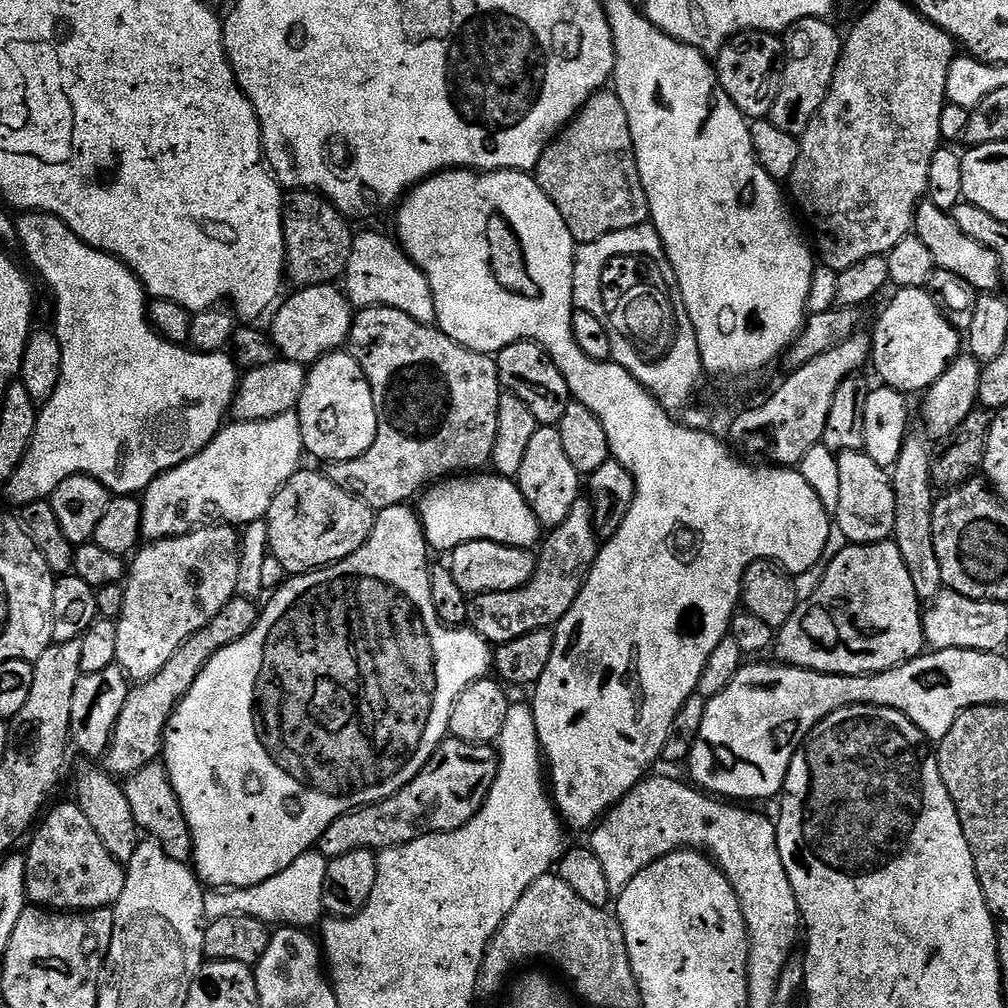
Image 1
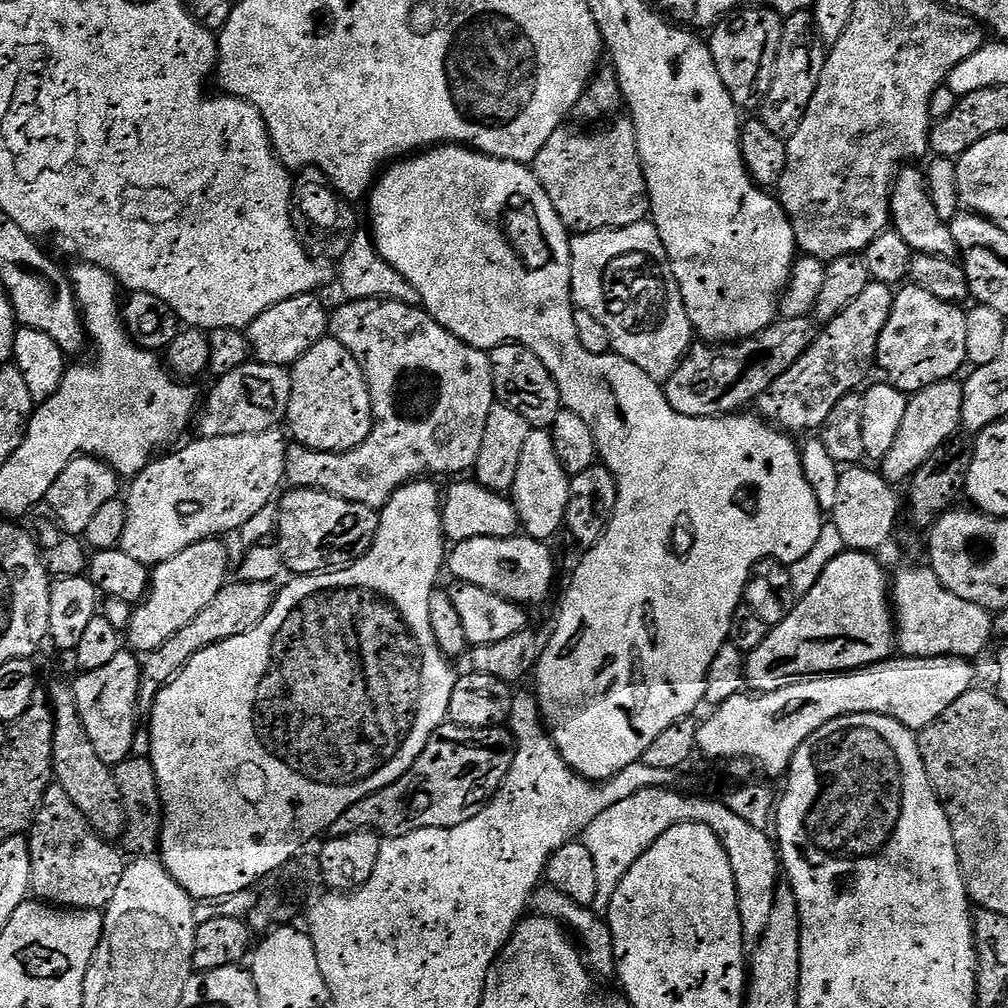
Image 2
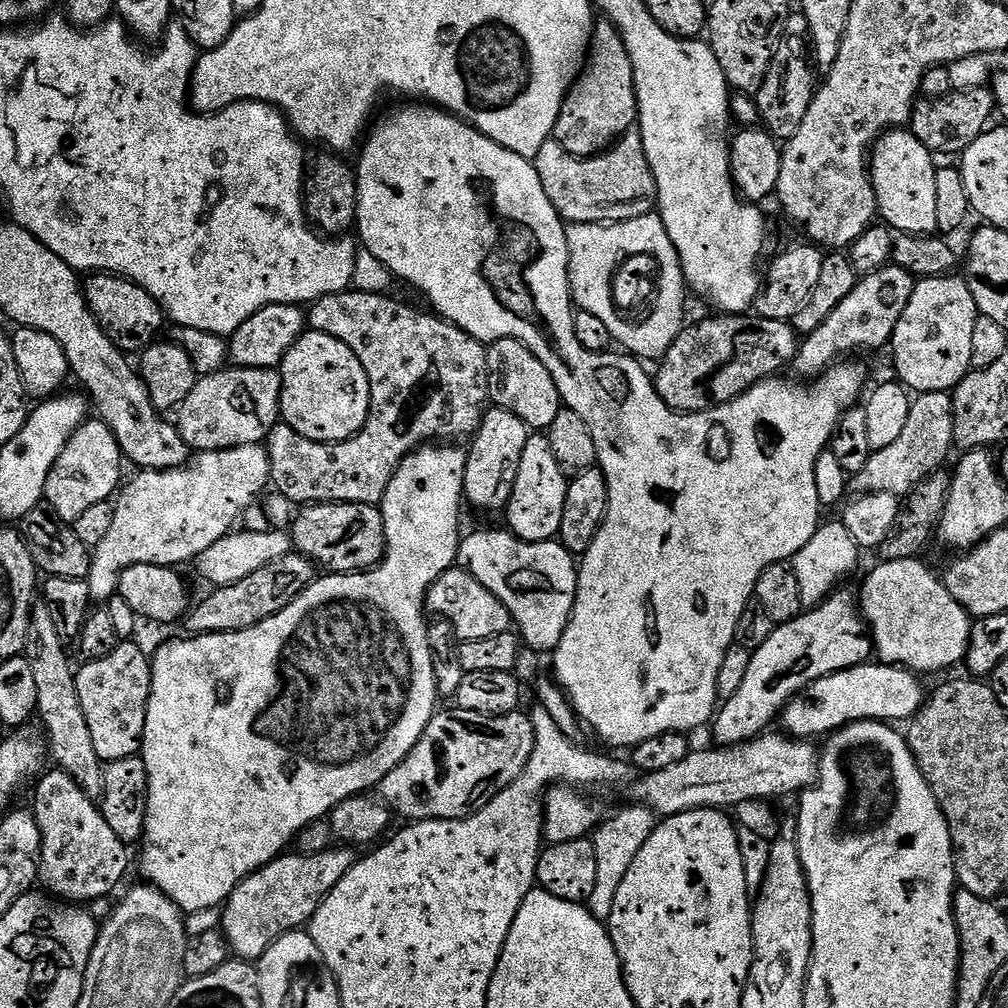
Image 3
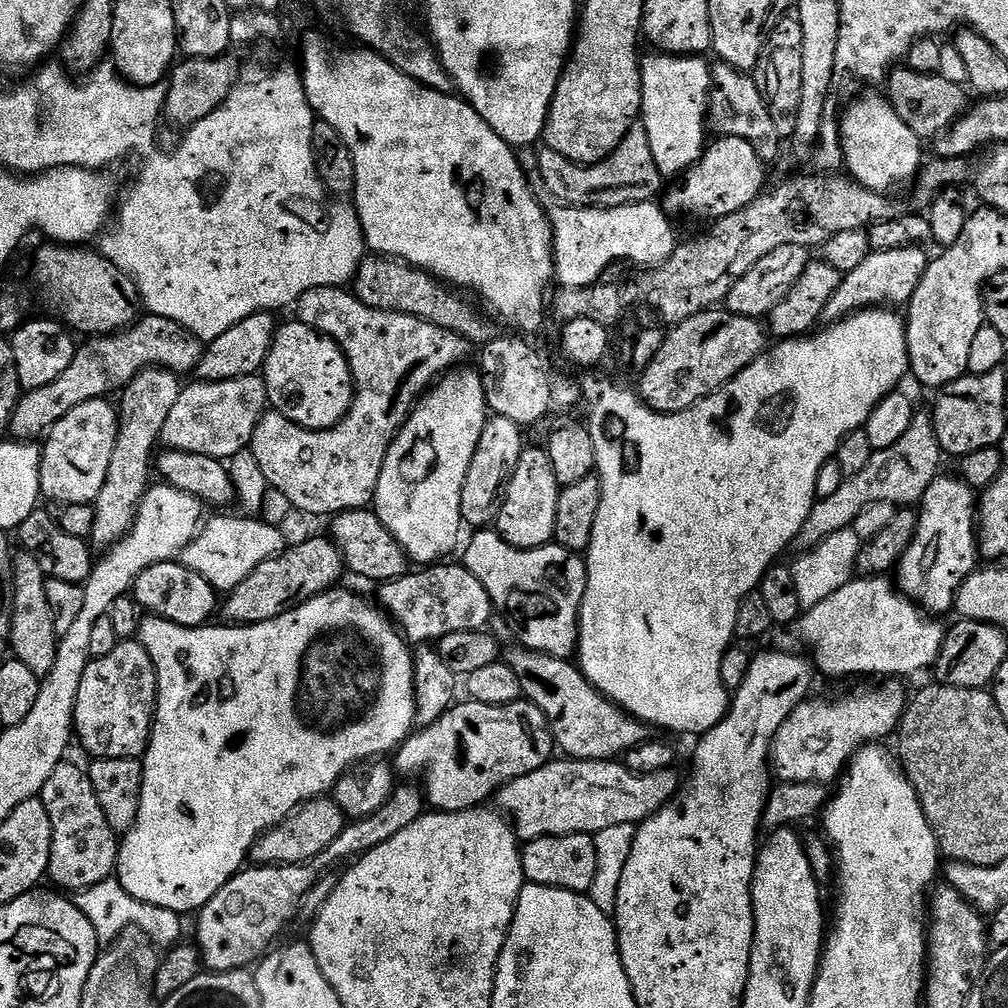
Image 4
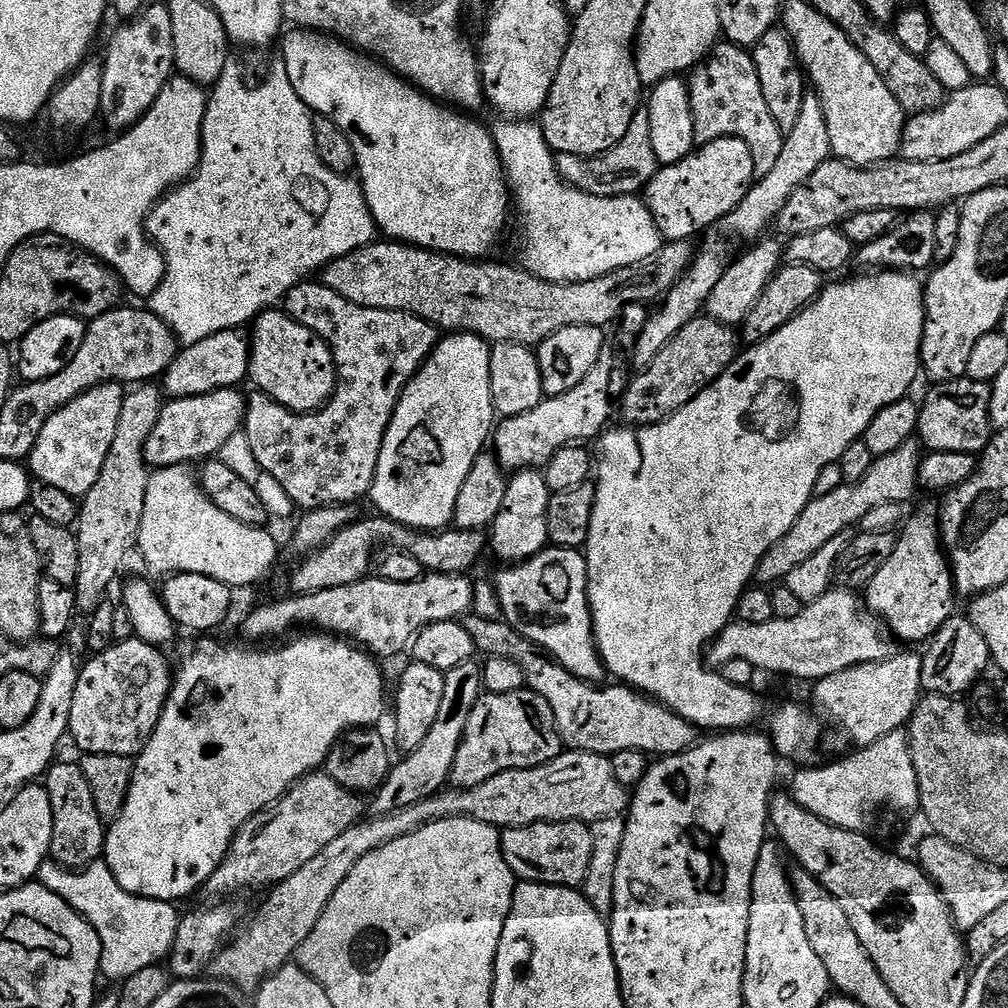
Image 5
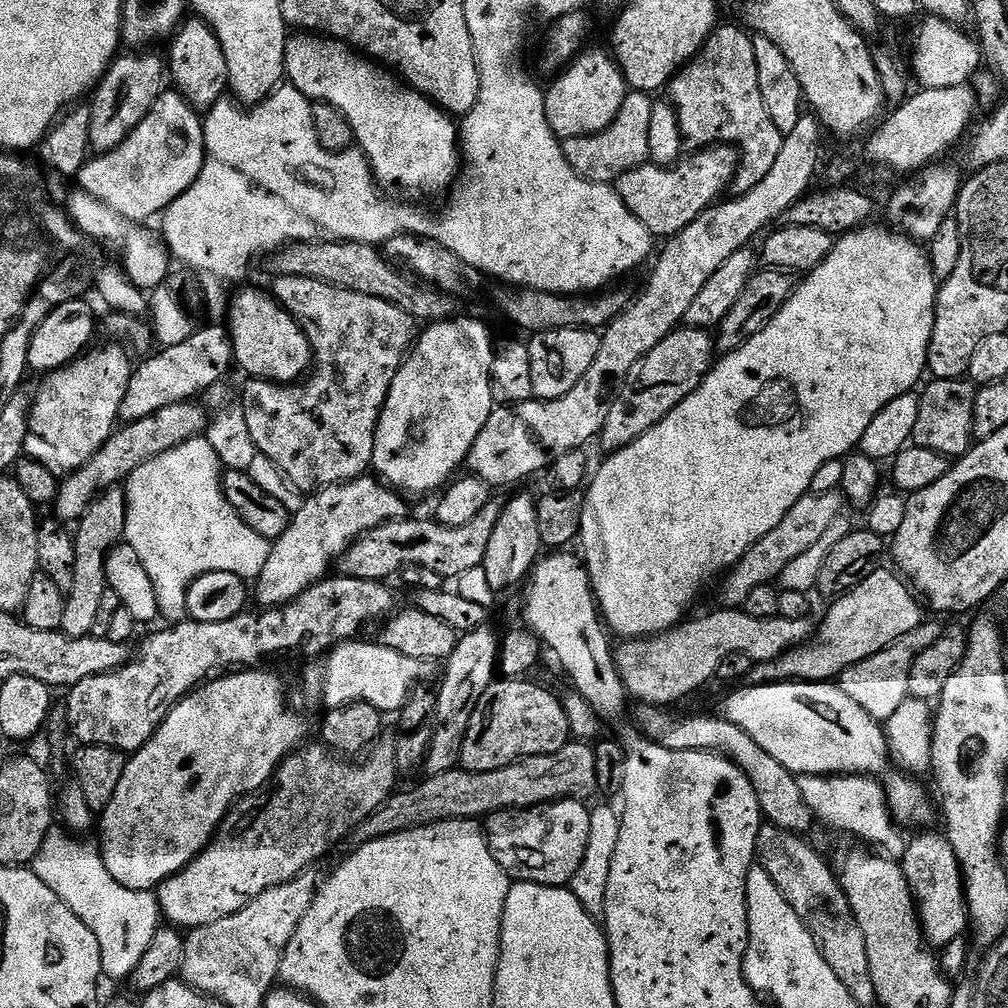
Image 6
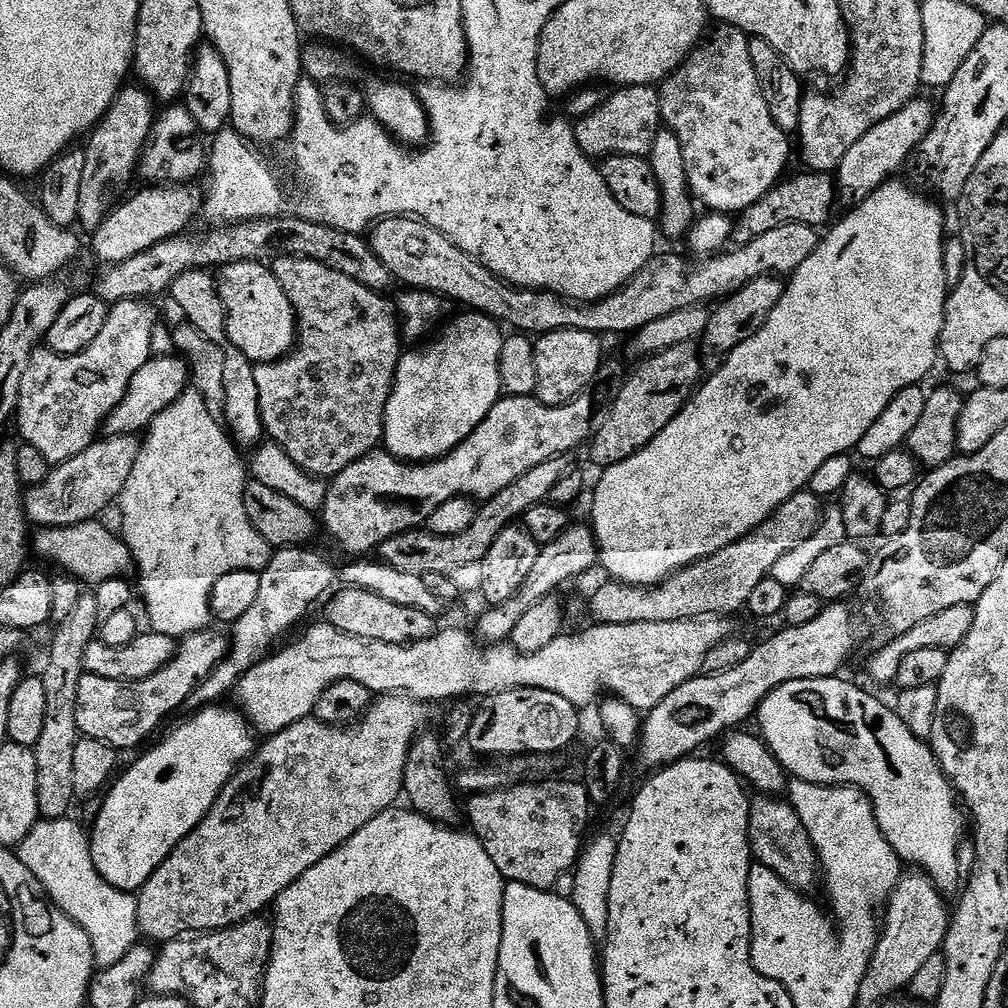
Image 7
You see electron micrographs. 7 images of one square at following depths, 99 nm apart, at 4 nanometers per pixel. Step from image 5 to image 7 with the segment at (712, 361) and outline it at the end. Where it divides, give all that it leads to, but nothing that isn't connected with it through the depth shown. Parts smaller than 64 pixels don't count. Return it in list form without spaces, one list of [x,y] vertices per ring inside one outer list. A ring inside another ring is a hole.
[[[695,343],[670,346],[658,354],[641,359],[636,369],[627,373],[608,405],[604,419],[596,426],[586,451],[601,469],[612,468],[641,452],[692,399],[702,375],[702,353]]]

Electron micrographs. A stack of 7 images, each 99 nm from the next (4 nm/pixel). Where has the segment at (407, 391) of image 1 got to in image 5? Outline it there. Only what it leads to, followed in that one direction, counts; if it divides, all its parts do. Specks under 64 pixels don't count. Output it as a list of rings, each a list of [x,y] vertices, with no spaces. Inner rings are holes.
[[[322,282],[294,286],[285,294],[282,308],[330,346],[336,363],[336,389],[332,397],[315,412],[291,412],[263,392],[253,391],[253,396],[249,395],[246,400],[242,431],[249,439],[263,475],[276,479],[282,490],[290,494],[297,509],[329,508],[332,504],[355,505],[355,500],[363,496],[365,499],[371,493],[378,454],[382,450],[384,435],[390,426],[398,398],[435,348],[438,330],[430,322],[405,312],[358,306],[342,298],[342,294],[334,294],[334,290]]]

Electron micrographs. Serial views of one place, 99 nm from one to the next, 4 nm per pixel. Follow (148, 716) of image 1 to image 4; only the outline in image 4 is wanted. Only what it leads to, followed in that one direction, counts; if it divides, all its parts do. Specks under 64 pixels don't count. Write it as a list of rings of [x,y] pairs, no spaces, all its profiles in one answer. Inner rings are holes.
[[[327,535],[312,536],[301,544],[285,547],[274,558],[262,562],[262,566],[254,569],[238,586],[227,593],[222,604],[222,612],[229,616],[236,626],[266,622],[270,618],[278,618],[289,608],[304,604],[310,598],[331,592],[337,587],[340,575],[345,575],[344,559]]]

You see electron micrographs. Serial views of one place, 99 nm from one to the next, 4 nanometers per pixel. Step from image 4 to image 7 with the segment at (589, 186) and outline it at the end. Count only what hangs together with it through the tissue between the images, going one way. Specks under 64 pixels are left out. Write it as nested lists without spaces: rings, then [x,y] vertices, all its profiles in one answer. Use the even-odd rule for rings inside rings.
[[[630,84],[615,89],[612,97],[601,101],[592,112],[575,121],[576,141],[589,158],[643,156],[650,154],[654,138],[662,131],[660,93],[650,84]]]

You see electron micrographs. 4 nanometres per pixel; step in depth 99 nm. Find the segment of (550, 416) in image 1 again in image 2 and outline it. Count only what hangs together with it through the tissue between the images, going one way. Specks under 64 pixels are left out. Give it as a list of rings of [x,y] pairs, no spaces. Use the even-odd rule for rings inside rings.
[[[515,342],[499,344],[497,348],[491,349],[490,355],[497,401],[510,410],[518,410],[518,414],[522,414],[522,418],[526,418],[526,422],[533,429],[547,429],[554,422],[554,418],[558,418],[562,405],[558,386],[550,370],[546,370],[542,358]]]

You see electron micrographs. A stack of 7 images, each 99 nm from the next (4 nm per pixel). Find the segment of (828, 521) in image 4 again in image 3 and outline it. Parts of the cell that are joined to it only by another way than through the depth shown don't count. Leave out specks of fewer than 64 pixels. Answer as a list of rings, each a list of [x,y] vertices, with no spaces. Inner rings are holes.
[[[922,392],[913,399],[910,406],[910,418],[906,418],[906,430],[902,430],[895,442],[882,450],[873,452],[870,462],[858,470],[858,474],[851,477],[850,488],[853,493],[863,494],[873,492],[874,494],[894,494],[901,498],[907,496],[918,482],[941,467],[940,464],[948,456],[948,451],[953,451],[952,434],[954,432],[954,420],[952,418],[952,398],[946,392]]]

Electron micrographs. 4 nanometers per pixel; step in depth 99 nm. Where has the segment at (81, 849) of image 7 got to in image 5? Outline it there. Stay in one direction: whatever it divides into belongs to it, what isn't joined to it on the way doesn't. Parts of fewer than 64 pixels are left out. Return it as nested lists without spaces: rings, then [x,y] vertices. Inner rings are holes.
[[[49,858],[40,867],[39,883],[49,888],[58,898],[62,898],[74,911],[82,917],[98,934],[102,942],[102,958],[100,971],[112,980],[123,982],[130,974],[138,974],[138,970],[146,970],[146,966],[167,961],[168,953],[174,946],[174,938],[178,934],[178,922],[181,913],[176,912],[177,905],[166,900],[147,900],[145,896],[130,894],[114,878],[110,866],[103,862],[87,864],[84,868],[64,868],[55,860]]]

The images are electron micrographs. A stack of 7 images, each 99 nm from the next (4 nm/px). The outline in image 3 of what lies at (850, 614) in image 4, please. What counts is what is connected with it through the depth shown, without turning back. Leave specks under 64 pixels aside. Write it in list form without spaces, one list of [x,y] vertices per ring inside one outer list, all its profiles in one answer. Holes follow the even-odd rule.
[[[902,558],[877,563],[877,568],[865,578],[860,596],[858,592],[858,612],[871,635],[875,655],[885,664],[907,668],[917,674],[940,672],[943,668],[954,667],[959,660],[961,663],[968,652],[974,623],[973,617],[950,594],[943,579],[935,576],[922,561],[920,558]]]

